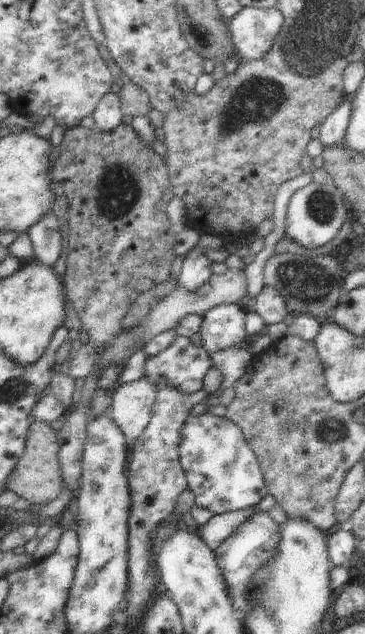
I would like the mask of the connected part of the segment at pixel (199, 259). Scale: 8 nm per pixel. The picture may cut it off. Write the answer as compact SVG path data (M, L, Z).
M194 246L183 261L178 285L188 292L196 292L213 275L210 268L212 263L202 247Z

